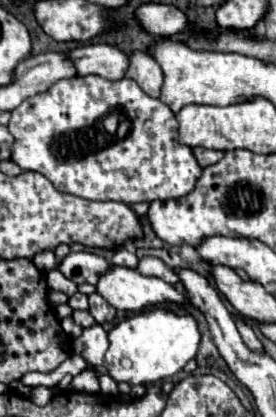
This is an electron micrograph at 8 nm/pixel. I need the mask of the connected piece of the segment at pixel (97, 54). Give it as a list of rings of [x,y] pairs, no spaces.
[[[88,44],[70,52],[78,64],[78,76],[102,76],[108,80],[122,80],[130,66],[128,54],[108,44]]]

